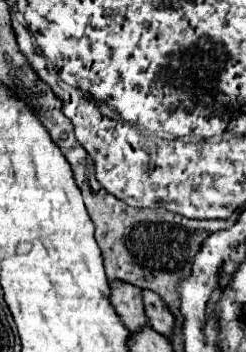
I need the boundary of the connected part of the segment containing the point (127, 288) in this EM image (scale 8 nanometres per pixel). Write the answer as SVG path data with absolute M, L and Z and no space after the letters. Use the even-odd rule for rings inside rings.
M113 281L111 283L111 305L115 307L117 315L121 315L125 327L131 333L137 333L149 325L145 309L143 309L143 289L131 283Z

